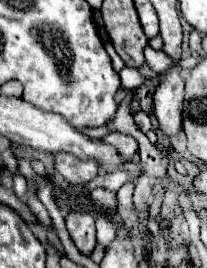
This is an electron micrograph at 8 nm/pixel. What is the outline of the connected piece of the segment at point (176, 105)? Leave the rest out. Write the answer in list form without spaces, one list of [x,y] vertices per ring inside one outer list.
[[[172,68],[160,76],[160,86],[154,94],[154,116],[160,130],[174,138],[182,132],[182,102],[184,102],[184,80],[182,68]]]

